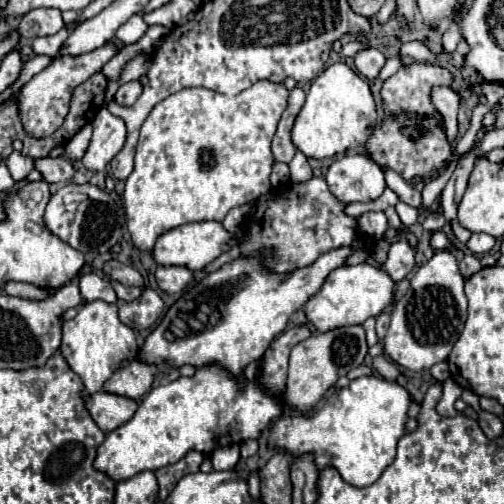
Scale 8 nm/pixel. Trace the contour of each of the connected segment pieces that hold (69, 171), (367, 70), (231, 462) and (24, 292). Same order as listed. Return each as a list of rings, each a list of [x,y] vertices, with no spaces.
[[[57,156],[57,158],[39,158],[35,162],[35,168],[43,174],[43,178],[49,184],[69,182],[75,176],[75,166],[69,160],[65,160],[63,156]]]
[[[377,48],[361,50],[355,56],[355,66],[357,66],[359,74],[363,74],[367,80],[375,80],[379,76],[381,68],[385,66],[385,56]]]
[[[233,444],[233,446],[225,446],[225,448],[217,448],[211,454],[211,462],[215,470],[233,470],[237,460],[240,459],[240,446]]]
[[[5,282],[3,290],[9,294],[9,296],[17,296],[17,298],[45,298],[47,292],[33,286],[33,284],[25,284],[25,282]]]

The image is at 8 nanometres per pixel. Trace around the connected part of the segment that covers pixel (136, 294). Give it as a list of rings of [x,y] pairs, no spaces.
[[[111,282],[111,284],[113,284],[113,288],[115,288],[115,292],[117,292],[117,298],[121,298],[121,300],[135,300],[139,298],[143,292],[143,289],[139,287],[123,286],[123,284],[119,284],[119,282]]]

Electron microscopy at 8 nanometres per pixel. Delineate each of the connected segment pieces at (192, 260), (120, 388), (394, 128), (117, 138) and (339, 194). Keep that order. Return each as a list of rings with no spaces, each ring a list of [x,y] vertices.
[[[205,220],[205,222],[191,222],[177,226],[163,236],[157,238],[153,248],[153,258],[157,264],[163,266],[185,266],[189,270],[203,270],[209,262],[213,262],[219,254],[227,252],[235,244],[235,236],[223,228],[217,220]]]
[[[133,360],[125,368],[119,368],[113,372],[113,376],[105,382],[103,390],[109,390],[113,394],[121,394],[133,400],[141,400],[149,390],[153,376],[157,372],[155,364],[147,364],[143,360]]]
[[[387,116],[383,120],[381,126],[373,128],[373,134],[369,136],[367,142],[367,150],[369,156],[379,164],[379,166],[387,166],[393,168],[397,174],[401,174],[403,180],[409,180],[413,176],[423,176],[423,178],[437,178],[441,172],[437,172],[439,168],[445,166],[445,160],[451,154],[451,144],[445,138],[445,126],[435,126],[433,130],[427,130],[421,134],[421,138],[417,142],[411,142],[407,136],[401,134],[401,128],[407,124],[415,124],[415,116],[397,116],[391,118]]]
[[[101,108],[97,112],[97,118],[93,120],[93,136],[91,142],[79,160],[87,170],[105,170],[107,164],[119,154],[119,150],[125,144],[125,122],[113,114],[109,114],[107,108]]]
[[[345,154],[337,158],[325,176],[331,194],[341,202],[371,202],[385,190],[381,168],[361,154]]]

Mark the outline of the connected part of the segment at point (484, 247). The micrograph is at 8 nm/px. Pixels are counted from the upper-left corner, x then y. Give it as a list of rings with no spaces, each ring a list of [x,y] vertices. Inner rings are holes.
[[[473,234],[469,238],[469,250],[473,254],[485,254],[495,246],[495,238],[489,234]]]

